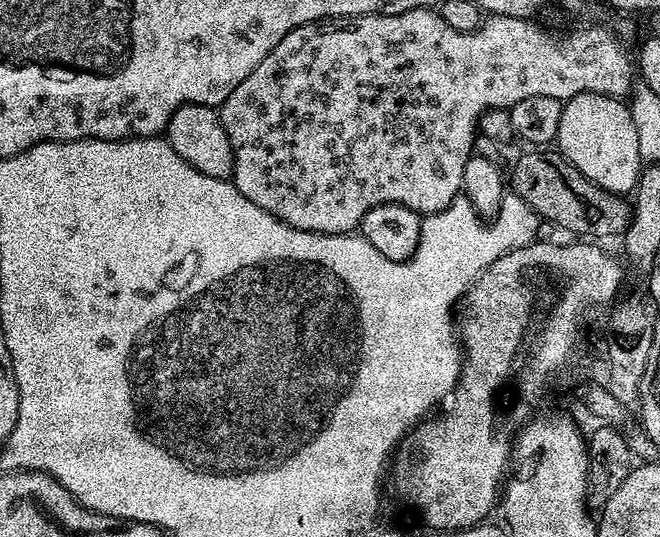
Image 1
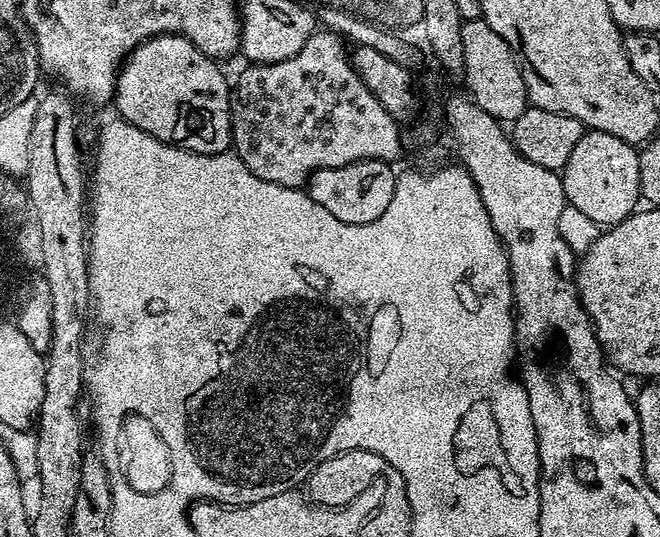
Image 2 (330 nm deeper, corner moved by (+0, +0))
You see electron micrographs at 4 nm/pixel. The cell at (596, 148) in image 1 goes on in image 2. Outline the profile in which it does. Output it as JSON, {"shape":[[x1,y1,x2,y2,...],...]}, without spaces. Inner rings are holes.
{"shape":[[585,131,562,170,565,201,601,226,622,223,637,211,639,204,636,203,642,200,638,182,639,161,639,151,622,142,622,138,614,138,614,134,605,132]]}

